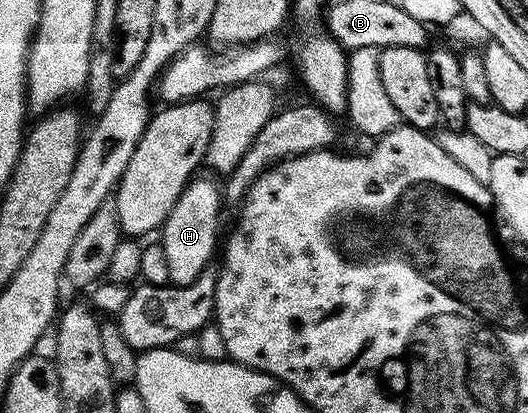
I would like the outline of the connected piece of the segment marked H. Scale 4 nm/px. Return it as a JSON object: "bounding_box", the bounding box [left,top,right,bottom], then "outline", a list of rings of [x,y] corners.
{"bounding_box":[162,177,222,286],"outline":[[[193,177],[184,187],[162,227],[162,245],[170,268],[170,283],[174,286],[189,286],[198,280],[200,273],[209,269],[212,253],[218,250],[216,233],[220,230],[222,190],[210,179],[200,177]]]}

